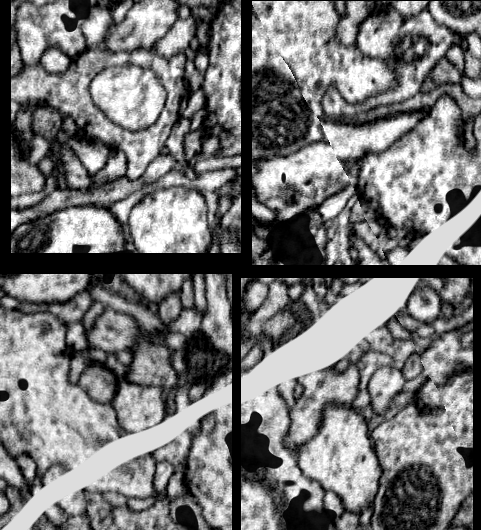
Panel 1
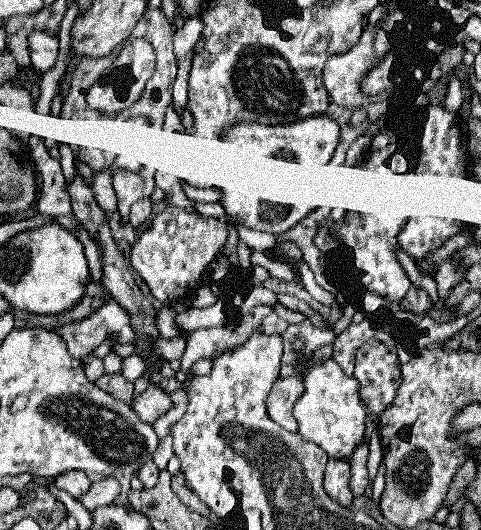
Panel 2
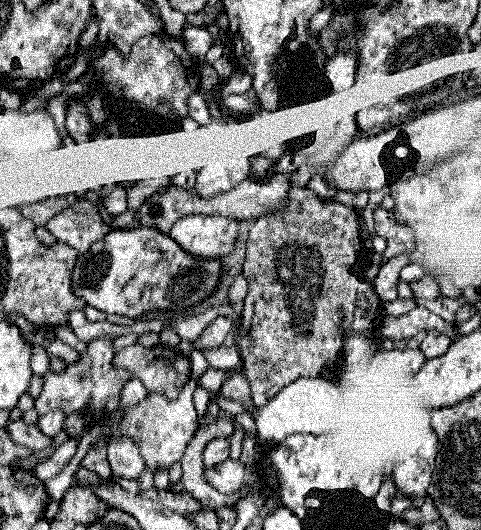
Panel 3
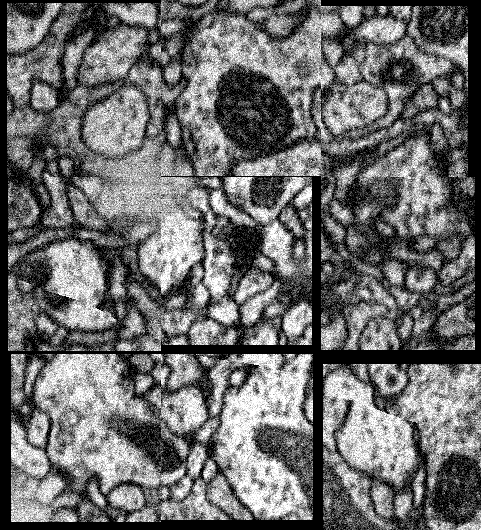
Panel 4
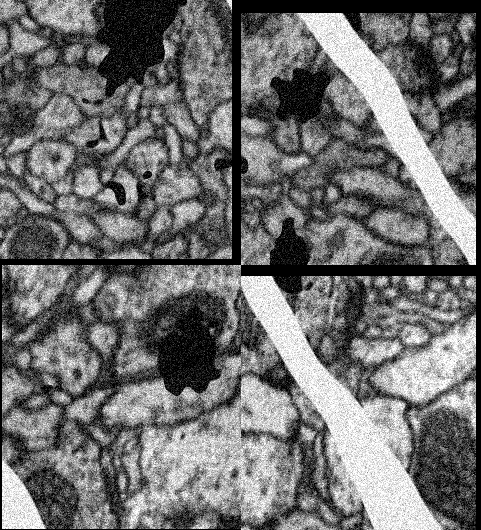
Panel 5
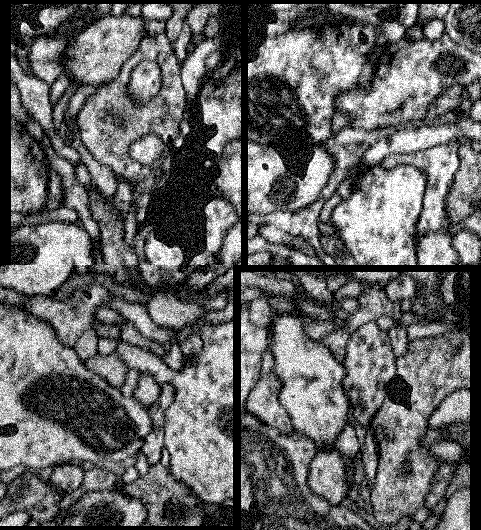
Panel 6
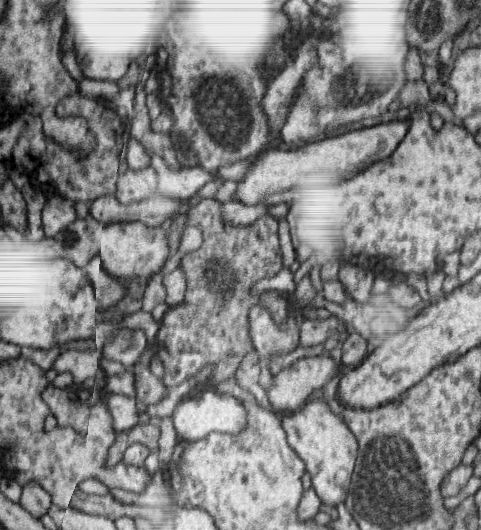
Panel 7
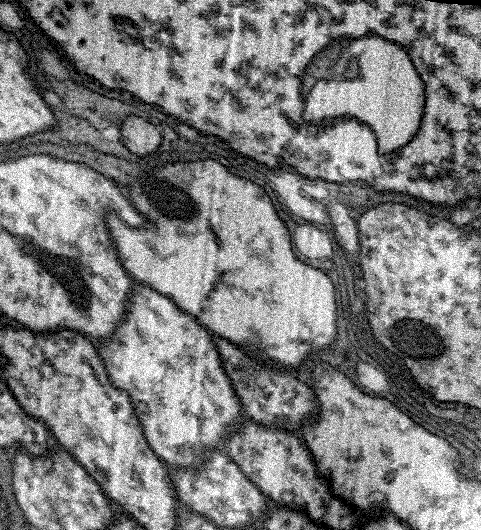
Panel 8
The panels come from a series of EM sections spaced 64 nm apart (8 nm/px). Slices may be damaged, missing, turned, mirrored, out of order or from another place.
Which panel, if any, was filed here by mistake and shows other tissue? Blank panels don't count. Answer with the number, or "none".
8

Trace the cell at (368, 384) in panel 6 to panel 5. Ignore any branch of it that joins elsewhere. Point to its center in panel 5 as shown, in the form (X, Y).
(414, 335)

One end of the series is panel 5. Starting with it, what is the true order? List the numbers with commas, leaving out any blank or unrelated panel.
5, 3, 7, 1, 4, 2, 6

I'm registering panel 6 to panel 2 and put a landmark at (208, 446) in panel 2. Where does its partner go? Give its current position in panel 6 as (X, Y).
(201, 431)

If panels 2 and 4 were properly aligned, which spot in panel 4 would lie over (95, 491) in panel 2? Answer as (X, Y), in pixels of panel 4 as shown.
(149, 509)

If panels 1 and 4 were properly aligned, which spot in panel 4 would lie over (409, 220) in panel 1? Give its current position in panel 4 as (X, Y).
(405, 228)

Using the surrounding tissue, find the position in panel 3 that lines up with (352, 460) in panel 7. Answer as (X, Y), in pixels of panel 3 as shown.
(432, 448)

